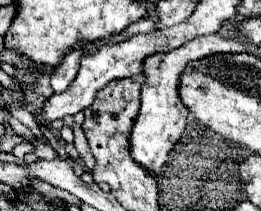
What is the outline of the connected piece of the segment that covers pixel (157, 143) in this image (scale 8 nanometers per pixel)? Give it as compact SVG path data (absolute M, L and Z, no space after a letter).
M205 35L205 37L197 37L197 39L181 45L177 51L157 53L157 55L151 55L145 59L145 69L143 69L145 83L141 87L141 111L139 111L139 117L135 119L133 131L129 135L129 151L131 151L135 163L145 167L153 175L159 175L159 169L165 165L169 151L181 139L185 123L187 123L187 115L189 115L189 109L181 103L179 91L177 91L183 67L189 61L197 61L197 59L203 59L209 55L241 53L241 51L245 51L245 45L241 45L237 41L223 39L221 35Z

